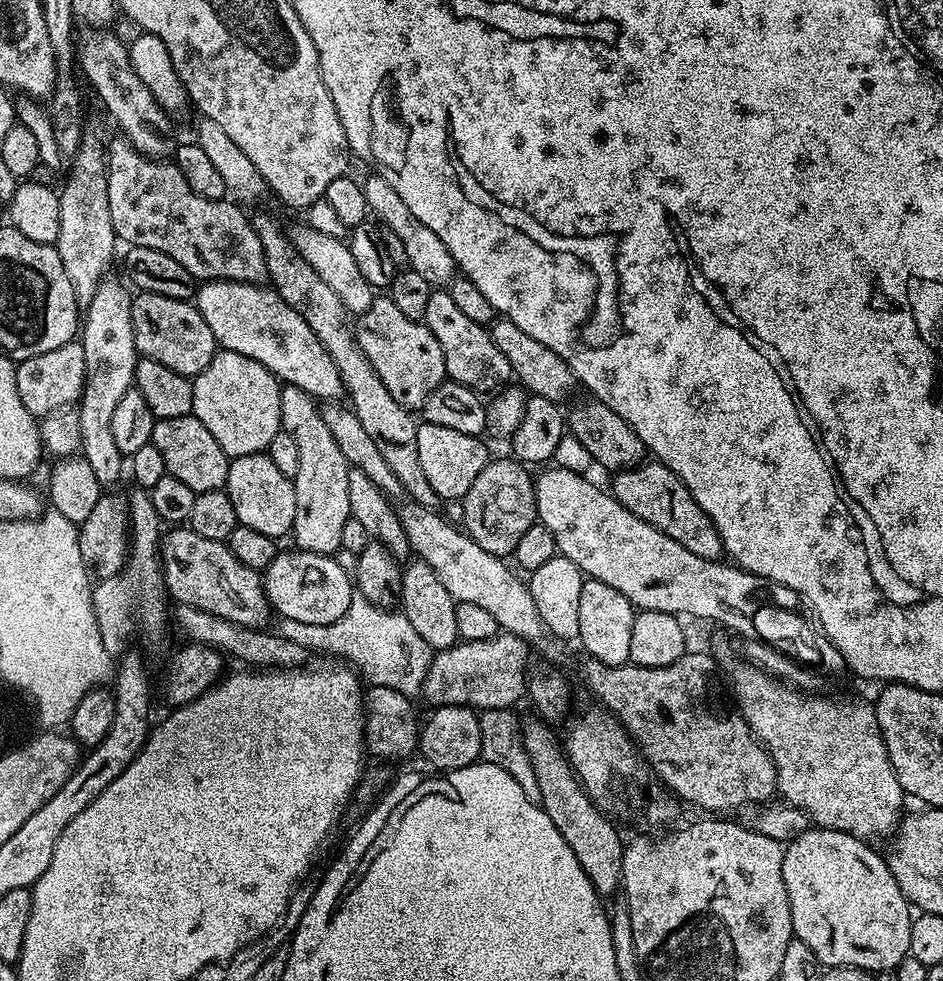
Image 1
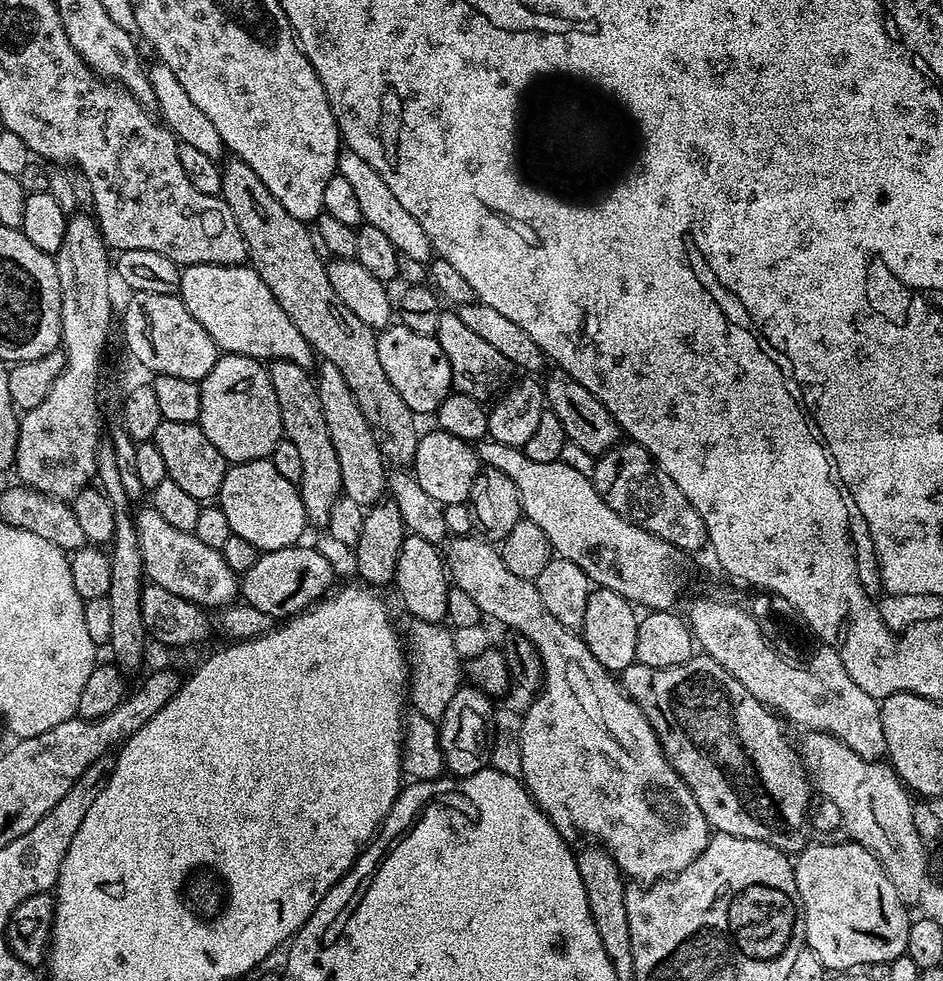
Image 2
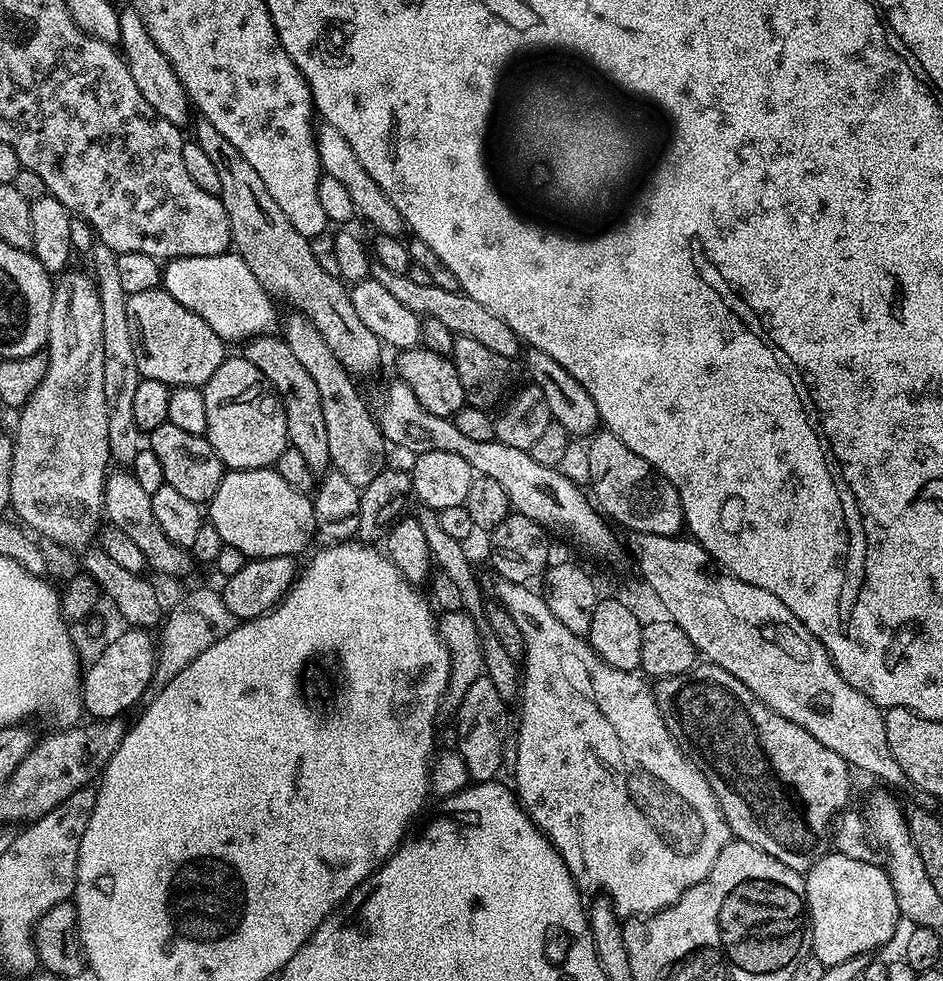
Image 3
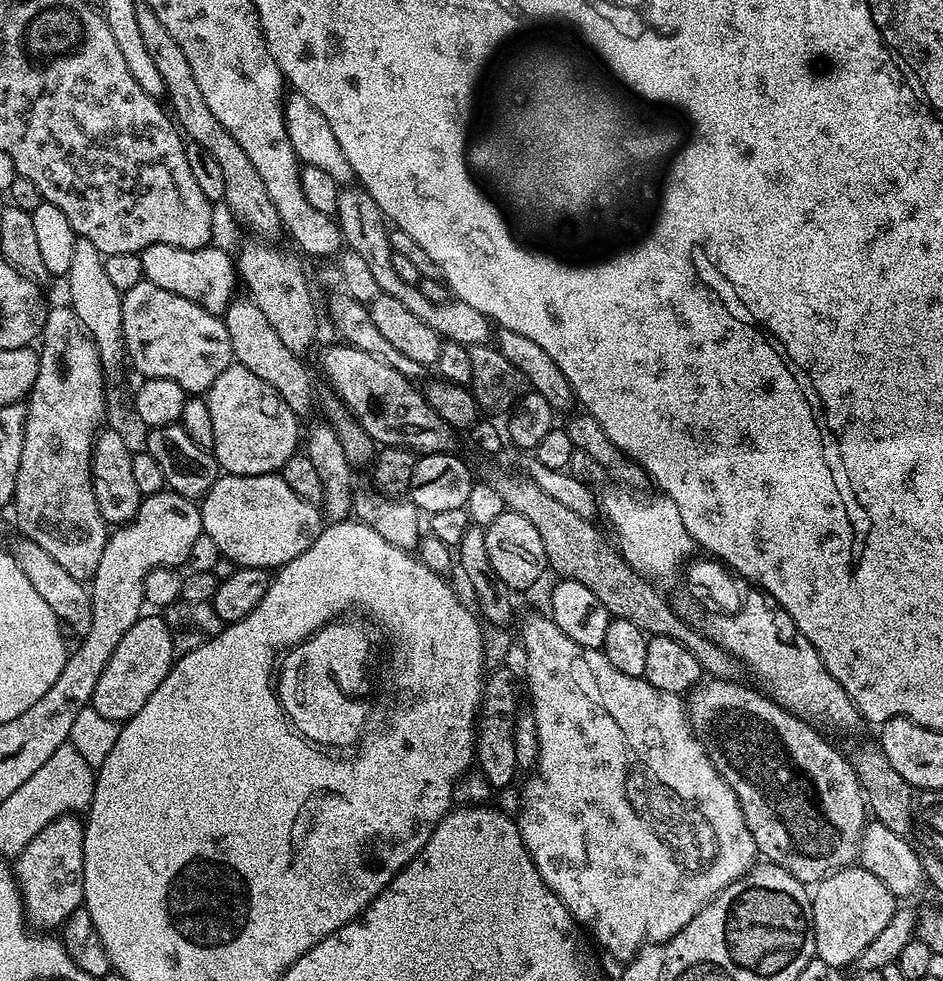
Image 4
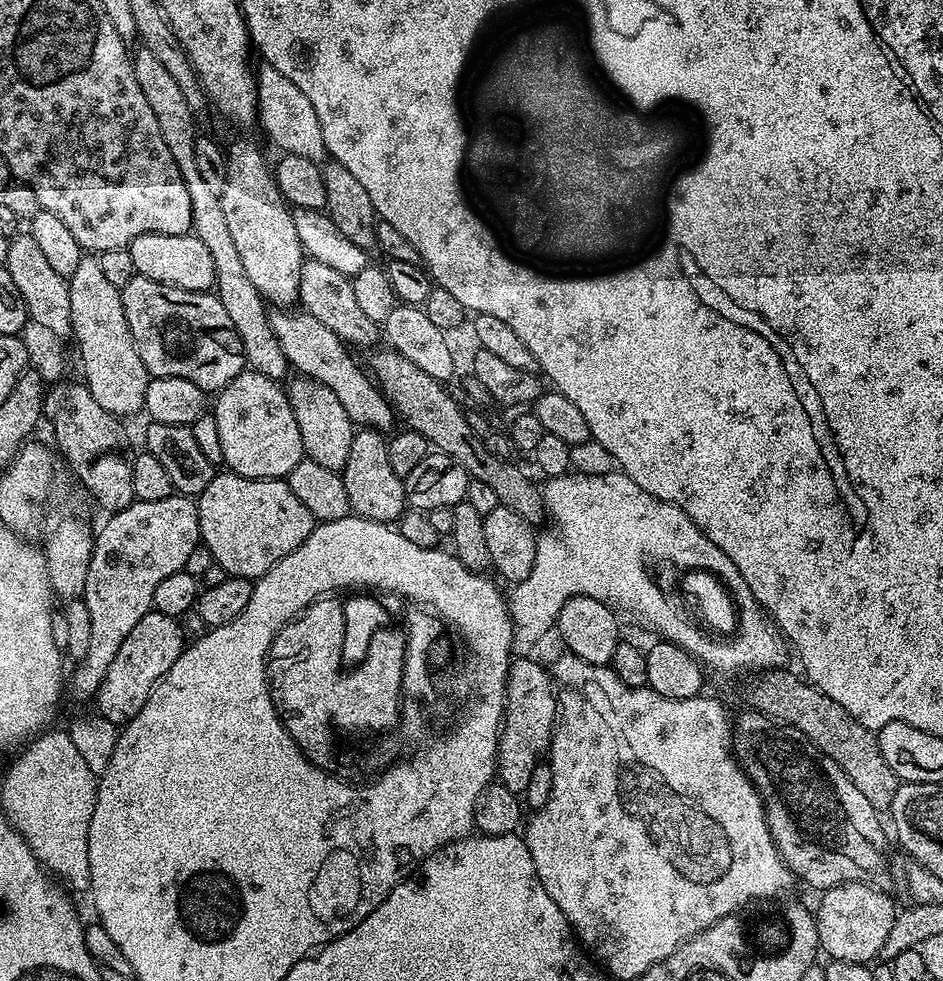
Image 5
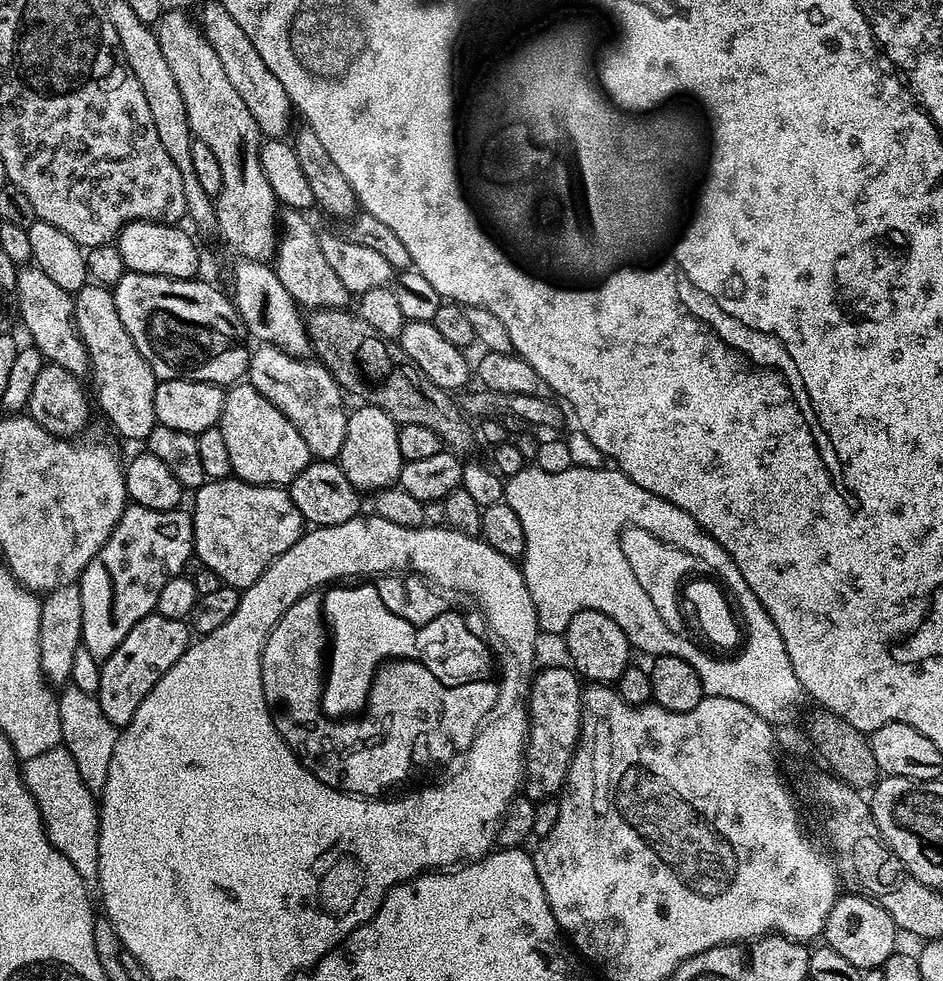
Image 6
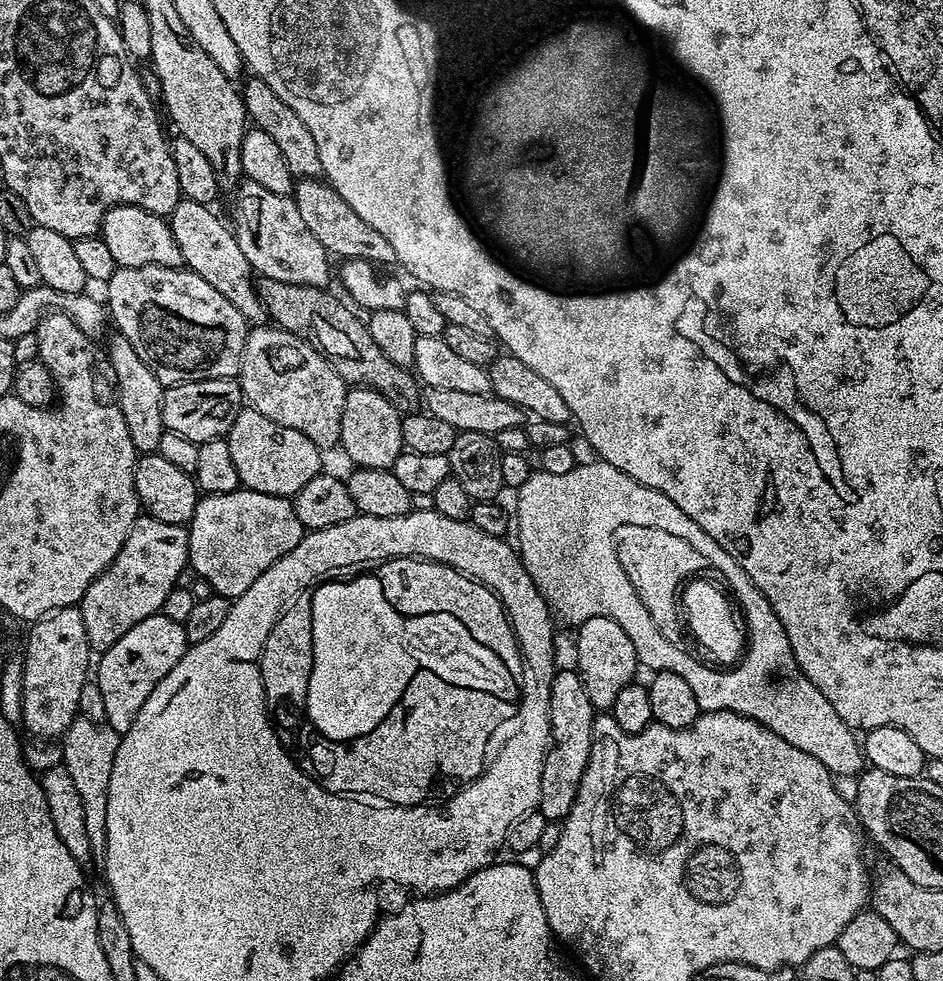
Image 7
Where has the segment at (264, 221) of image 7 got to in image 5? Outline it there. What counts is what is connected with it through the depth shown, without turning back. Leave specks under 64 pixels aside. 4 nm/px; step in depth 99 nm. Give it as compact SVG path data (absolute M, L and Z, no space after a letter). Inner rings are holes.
M307 259L303 264L302 276L299 278L299 303L306 312L329 327L345 344L354 348L355 346L372 348L376 346L374 344L377 340L379 343L379 325L361 311L355 299L351 279L340 274L338 270L333 270L317 260Z

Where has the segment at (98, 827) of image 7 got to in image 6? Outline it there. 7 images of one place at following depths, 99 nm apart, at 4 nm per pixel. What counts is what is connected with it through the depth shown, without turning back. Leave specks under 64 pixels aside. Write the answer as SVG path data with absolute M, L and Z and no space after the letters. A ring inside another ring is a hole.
M69 683L59 693L58 714L62 726L62 747L70 754L70 758L74 758L78 774L82 774L82 782L86 782L93 794L103 792L106 774L110 770L110 754L114 754L114 742L118 735L117 725L112 724L106 714L102 714L102 706L95 695L80 690L73 683Z

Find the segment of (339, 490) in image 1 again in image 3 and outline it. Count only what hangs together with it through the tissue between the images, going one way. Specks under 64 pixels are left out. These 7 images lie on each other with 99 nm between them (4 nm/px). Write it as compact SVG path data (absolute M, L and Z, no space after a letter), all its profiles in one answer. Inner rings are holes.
M276 334L266 336L253 336L251 340L243 345L242 355L264 375L265 380L272 385L277 396L280 397L280 405L286 414L286 430L288 431L288 443L291 447L297 448L304 455L306 462L310 465L310 470L317 474L323 474L330 468L330 446L326 442L326 422L322 415L322 401L318 395L318 385L314 378L310 378L310 373L298 362L298 358L291 352L290 346Z

